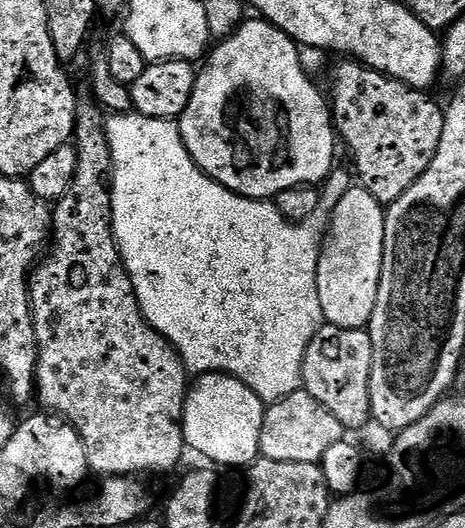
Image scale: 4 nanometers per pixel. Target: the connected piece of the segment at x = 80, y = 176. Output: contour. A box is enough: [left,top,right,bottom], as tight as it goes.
[28,103,190,478]

